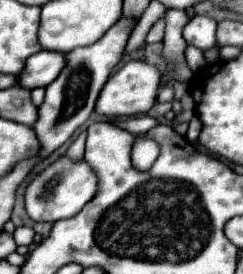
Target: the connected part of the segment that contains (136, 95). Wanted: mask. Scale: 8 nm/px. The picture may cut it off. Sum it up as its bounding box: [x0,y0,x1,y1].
[95,60,161,116]

